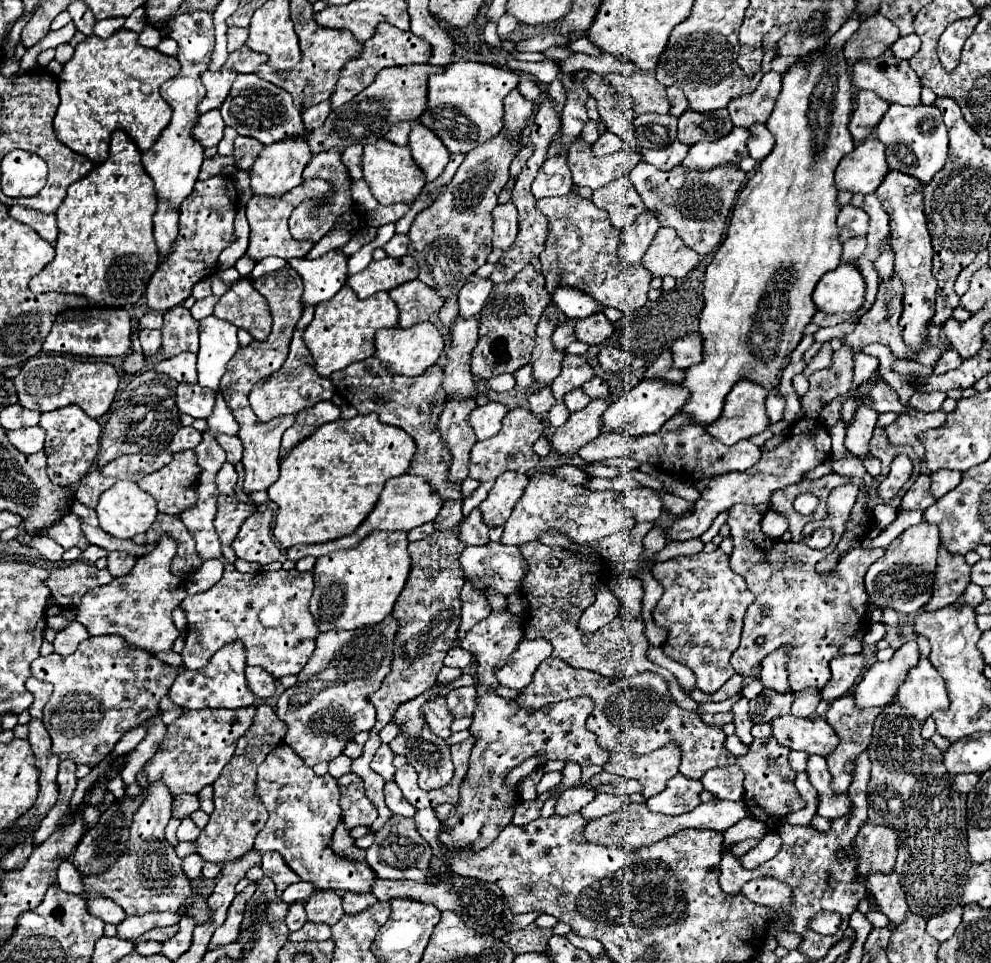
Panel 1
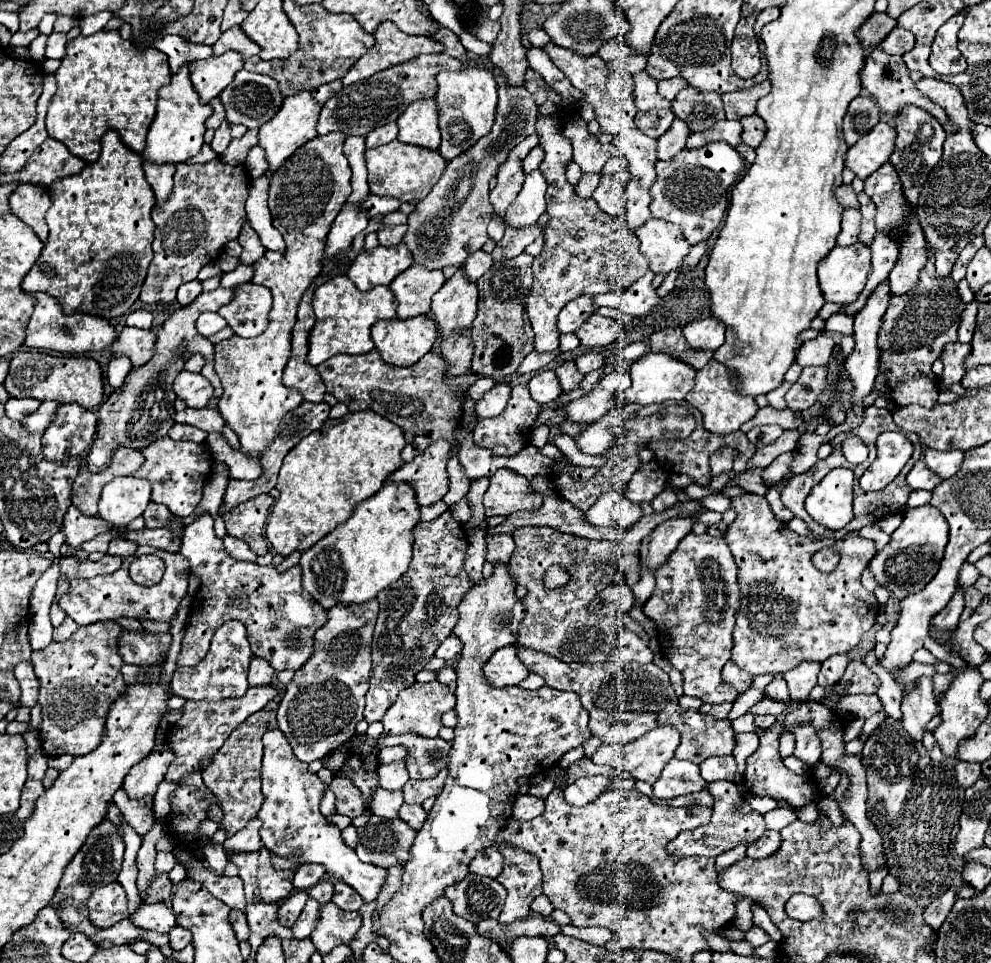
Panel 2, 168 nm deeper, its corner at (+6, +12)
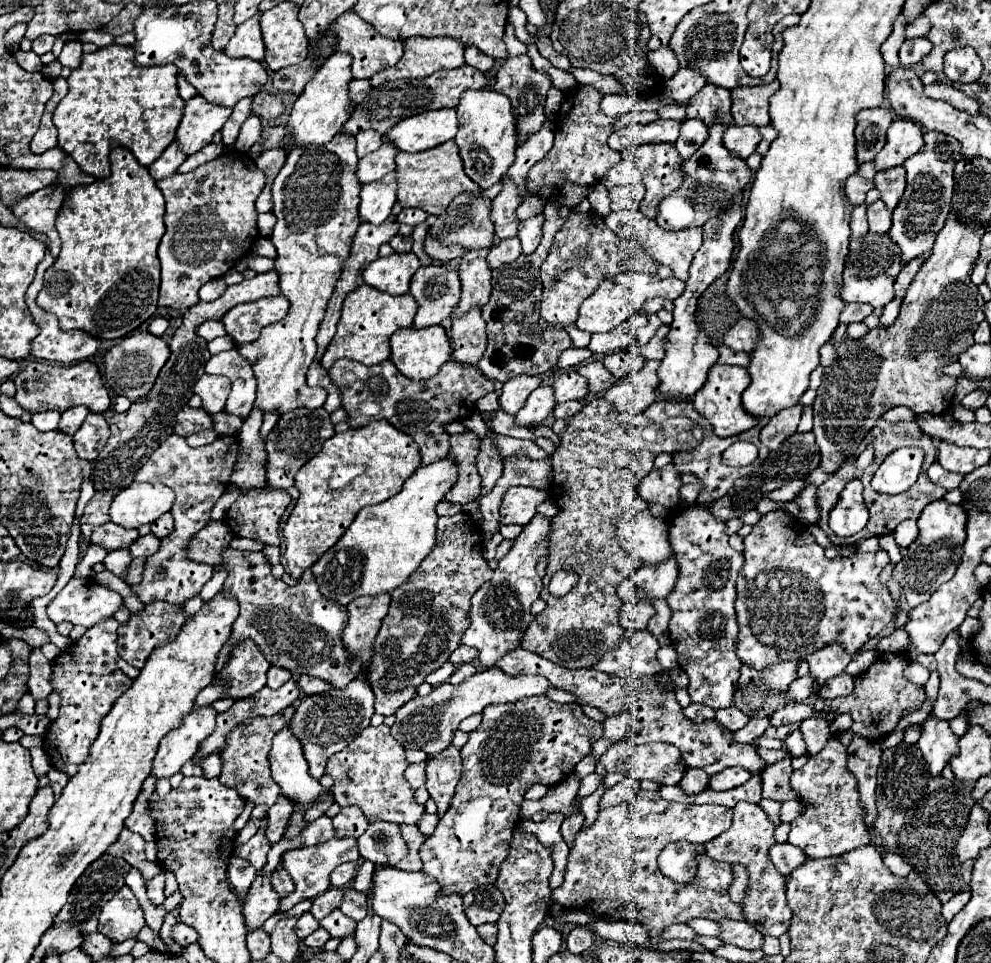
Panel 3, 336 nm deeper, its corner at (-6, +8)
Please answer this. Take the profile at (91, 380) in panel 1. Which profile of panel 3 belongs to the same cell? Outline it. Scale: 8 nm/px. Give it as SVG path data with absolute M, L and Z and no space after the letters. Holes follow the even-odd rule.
M31 360L15 378L17 386L15 400L27 410L27 412L37 412L37 410L67 410L73 406L87 406L91 412L105 412L111 404L109 392L101 380L99 368L85 360L77 362L71 366L63 364L51 364L51 362L41 362L41 360Z

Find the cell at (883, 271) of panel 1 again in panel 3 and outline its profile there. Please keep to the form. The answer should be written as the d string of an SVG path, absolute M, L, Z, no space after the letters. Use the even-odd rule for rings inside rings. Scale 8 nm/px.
M925 132L923 140L923 148L903 164L907 170L907 190L893 210L893 226L889 230L889 236L901 250L903 264L933 248L935 236L949 214L949 202L953 196L953 166L963 158L959 152L961 146L955 138L937 132Z

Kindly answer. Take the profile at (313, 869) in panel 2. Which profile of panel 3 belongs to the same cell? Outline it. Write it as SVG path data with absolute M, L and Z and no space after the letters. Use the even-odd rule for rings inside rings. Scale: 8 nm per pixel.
M345 862L341 866L337 866L333 872L331 872L331 886L335 888L341 888L343 884L351 882L353 876L355 876L355 870L357 870L357 862Z

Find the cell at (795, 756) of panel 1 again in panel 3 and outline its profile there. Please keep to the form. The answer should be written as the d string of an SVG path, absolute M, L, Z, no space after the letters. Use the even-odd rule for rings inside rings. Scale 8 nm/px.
M793 730L793 732L785 738L785 748L787 748L787 752L789 752L793 758L799 758L799 756L807 754L807 750L805 750L805 740L801 738L799 730Z

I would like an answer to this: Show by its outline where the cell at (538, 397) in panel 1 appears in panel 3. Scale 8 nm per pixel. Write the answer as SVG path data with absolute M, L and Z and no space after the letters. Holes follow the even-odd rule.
M575 370L563 372L561 376L557 376L555 382L553 382L553 390L555 390L555 400L557 402L579 400L579 398L585 398L589 394L587 380L581 374L577 374Z

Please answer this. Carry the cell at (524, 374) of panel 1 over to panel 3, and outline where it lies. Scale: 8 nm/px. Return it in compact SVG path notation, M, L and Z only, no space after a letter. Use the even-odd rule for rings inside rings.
M567 348L565 352L561 352L559 360L557 360L557 366L553 370L567 370L567 368L573 368L573 366L579 366L581 362L585 362L587 358L591 358L591 350L589 348L583 348L583 350L577 350L577 348Z

